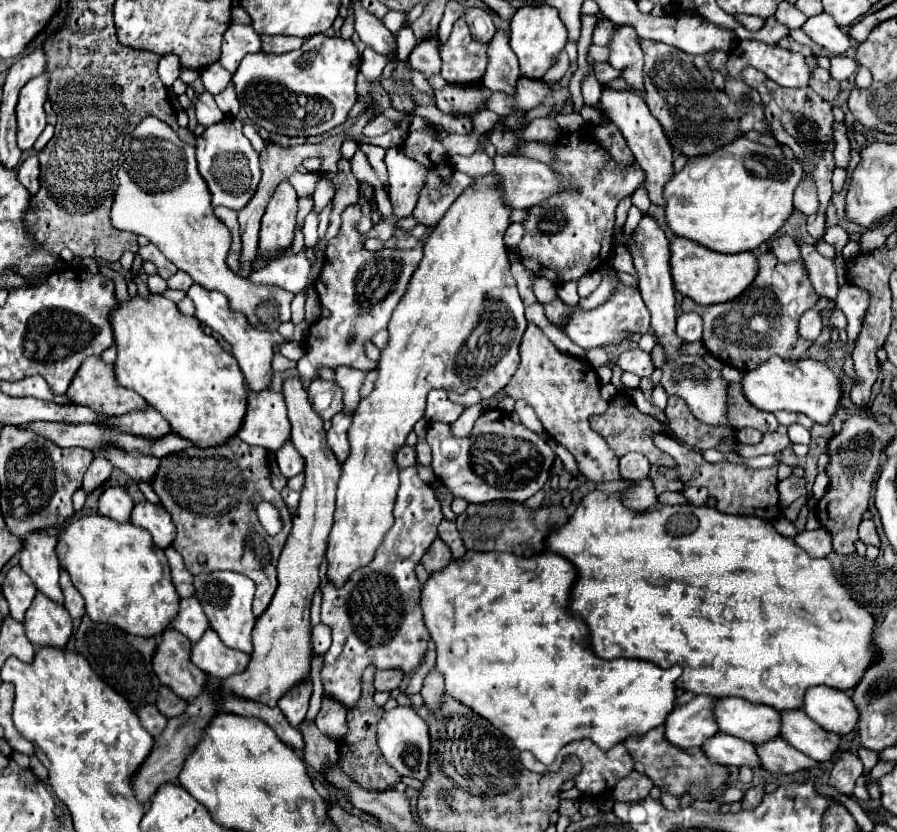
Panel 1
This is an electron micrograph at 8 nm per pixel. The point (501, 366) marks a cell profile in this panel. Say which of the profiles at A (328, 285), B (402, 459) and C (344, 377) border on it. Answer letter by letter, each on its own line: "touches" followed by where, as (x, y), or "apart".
A: touches (410, 276)
B: touches (395, 455)
C: touches (356, 407)

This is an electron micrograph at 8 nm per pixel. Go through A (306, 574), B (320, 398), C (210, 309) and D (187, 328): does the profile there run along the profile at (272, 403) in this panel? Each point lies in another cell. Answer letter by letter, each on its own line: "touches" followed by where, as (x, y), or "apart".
A: touches (287, 415)
B: apart
C: touches (258, 392)
D: touches (244, 414)

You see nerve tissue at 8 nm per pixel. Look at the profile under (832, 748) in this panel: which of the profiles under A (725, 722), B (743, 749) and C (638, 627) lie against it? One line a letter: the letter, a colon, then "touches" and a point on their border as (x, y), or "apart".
A: touches (781, 724)
B: apart
C: touches (791, 710)

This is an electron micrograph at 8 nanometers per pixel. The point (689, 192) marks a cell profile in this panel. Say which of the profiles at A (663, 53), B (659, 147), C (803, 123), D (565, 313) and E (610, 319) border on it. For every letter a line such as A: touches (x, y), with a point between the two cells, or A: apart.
A: touches (724, 145)
B: touches (663, 189)
C: touches (800, 165)
D: apart
E: apart

